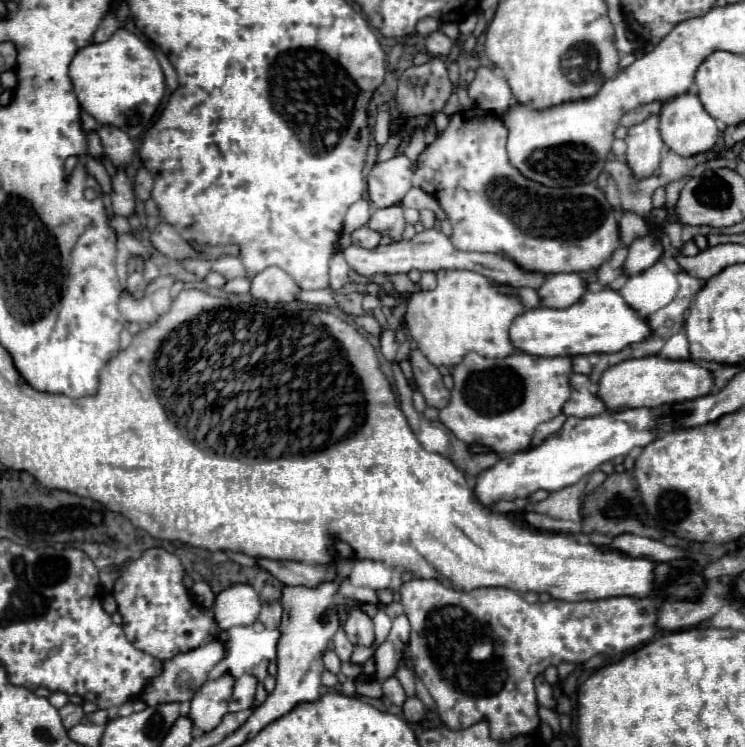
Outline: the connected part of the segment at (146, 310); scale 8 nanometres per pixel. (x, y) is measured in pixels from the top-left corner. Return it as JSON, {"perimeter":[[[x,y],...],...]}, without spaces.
{"perimeter":[[[128,294],[120,300],[120,312],[126,322],[140,322],[140,324],[152,324],[156,320],[156,310],[152,310],[152,302],[148,298],[134,300]]]}

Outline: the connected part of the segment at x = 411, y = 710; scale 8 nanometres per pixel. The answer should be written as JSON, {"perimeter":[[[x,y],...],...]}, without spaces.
{"perimeter":[[[414,696],[414,698],[408,698],[408,700],[404,702],[402,712],[404,712],[404,718],[406,718],[410,724],[420,724],[426,708],[424,708],[424,704]]]}

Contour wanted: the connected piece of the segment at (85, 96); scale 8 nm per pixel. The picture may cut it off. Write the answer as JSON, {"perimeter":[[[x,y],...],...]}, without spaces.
{"perimeter":[[[120,28],[110,40],[80,48],[70,64],[70,80],[84,112],[138,138],[148,128],[164,96],[164,74],[154,52],[132,32]]]}

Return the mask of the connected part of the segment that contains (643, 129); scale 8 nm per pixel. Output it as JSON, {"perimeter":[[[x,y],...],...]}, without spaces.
{"perimeter":[[[650,116],[644,122],[628,128],[626,136],[626,164],[632,168],[634,176],[652,176],[660,164],[662,138],[658,132],[658,116]]]}

